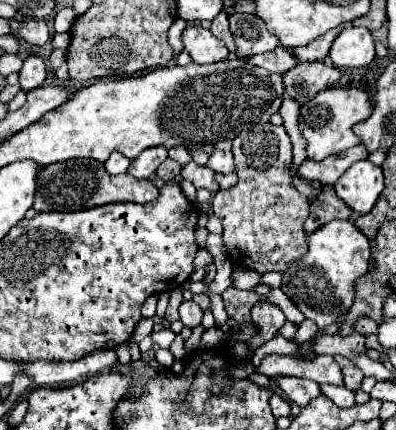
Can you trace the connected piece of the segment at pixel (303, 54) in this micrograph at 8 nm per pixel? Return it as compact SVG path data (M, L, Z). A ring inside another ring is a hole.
M342 24L342 26L334 28L334 30L330 30L328 34L320 36L318 40L314 40L314 42L310 42L310 44L306 44L306 46L298 46L298 48L294 48L292 52L294 52L294 56L298 58L298 62L308 62L308 60L310 60L310 62L312 62L312 60L326 60L332 42L336 40L336 36L342 32L344 26L346 26L346 24Z

